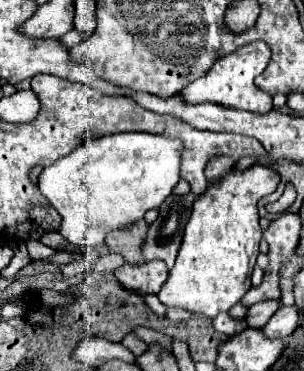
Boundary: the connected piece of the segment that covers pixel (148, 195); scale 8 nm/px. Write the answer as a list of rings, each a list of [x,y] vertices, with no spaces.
[[[121,132],[79,144],[73,152],[53,162],[39,174],[39,188],[43,196],[47,196],[47,200],[61,214],[61,236],[73,244],[93,248],[103,244],[107,232],[111,232],[113,228],[121,228],[129,222],[135,222],[143,218],[145,212],[159,208],[163,200],[171,194],[171,190],[177,186],[181,178],[179,172],[181,140],[147,132]]]

